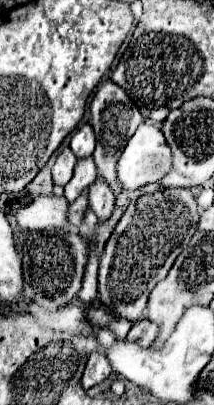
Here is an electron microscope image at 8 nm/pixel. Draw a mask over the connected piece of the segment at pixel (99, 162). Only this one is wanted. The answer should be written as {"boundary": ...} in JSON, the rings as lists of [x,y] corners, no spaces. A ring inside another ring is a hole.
{"boundary":[[[110,80],[104,82],[98,92],[94,94],[92,102],[90,102],[90,114],[92,114],[92,128],[96,132],[96,150],[94,150],[94,162],[98,168],[98,176],[102,176],[102,180],[106,180],[106,184],[110,184],[110,188],[114,188],[114,192],[118,194],[122,188],[118,184],[118,174],[116,174],[116,166],[118,166],[118,156],[122,154],[122,148],[126,146],[126,140],[130,140],[130,136],[136,132],[136,128],[142,124],[142,114],[140,110],[134,106],[134,102],[128,98],[128,94],[112,84]]]}

